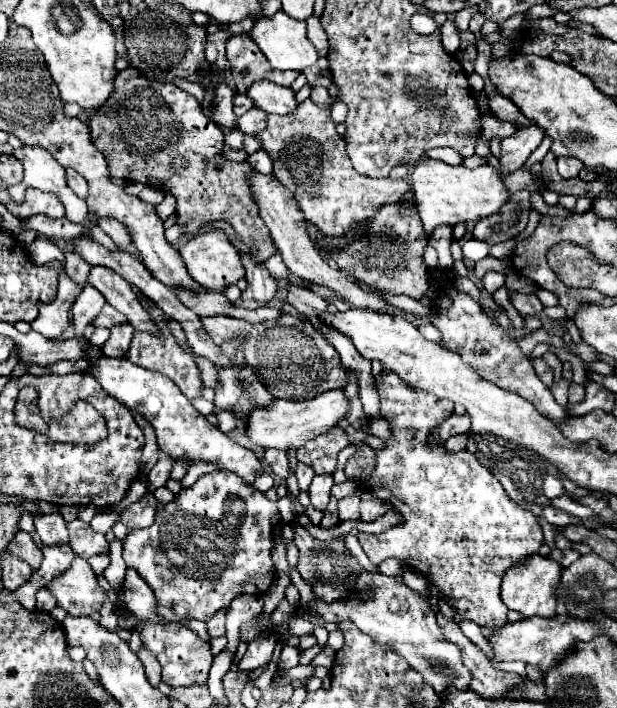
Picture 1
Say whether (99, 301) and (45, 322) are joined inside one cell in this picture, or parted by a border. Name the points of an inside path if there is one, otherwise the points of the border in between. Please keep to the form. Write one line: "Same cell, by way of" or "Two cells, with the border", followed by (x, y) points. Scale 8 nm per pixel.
Two cells, with the border (71, 324), (70, 314), (72, 310), (72, 305), (74, 304), (76, 297), (78, 297), (78, 295), (82, 292), (84, 284)

